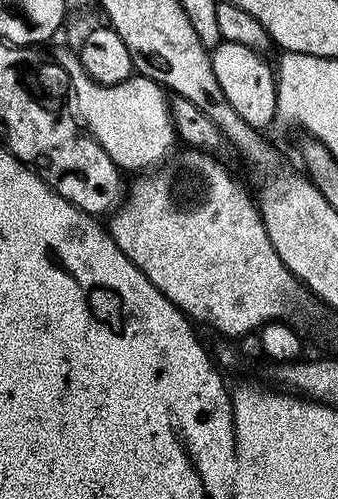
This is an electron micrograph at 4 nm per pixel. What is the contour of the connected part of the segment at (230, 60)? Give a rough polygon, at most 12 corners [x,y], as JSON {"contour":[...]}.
{"contour":[[219,42],[210,60],[224,97],[248,125],[278,119],[267,56]]}

